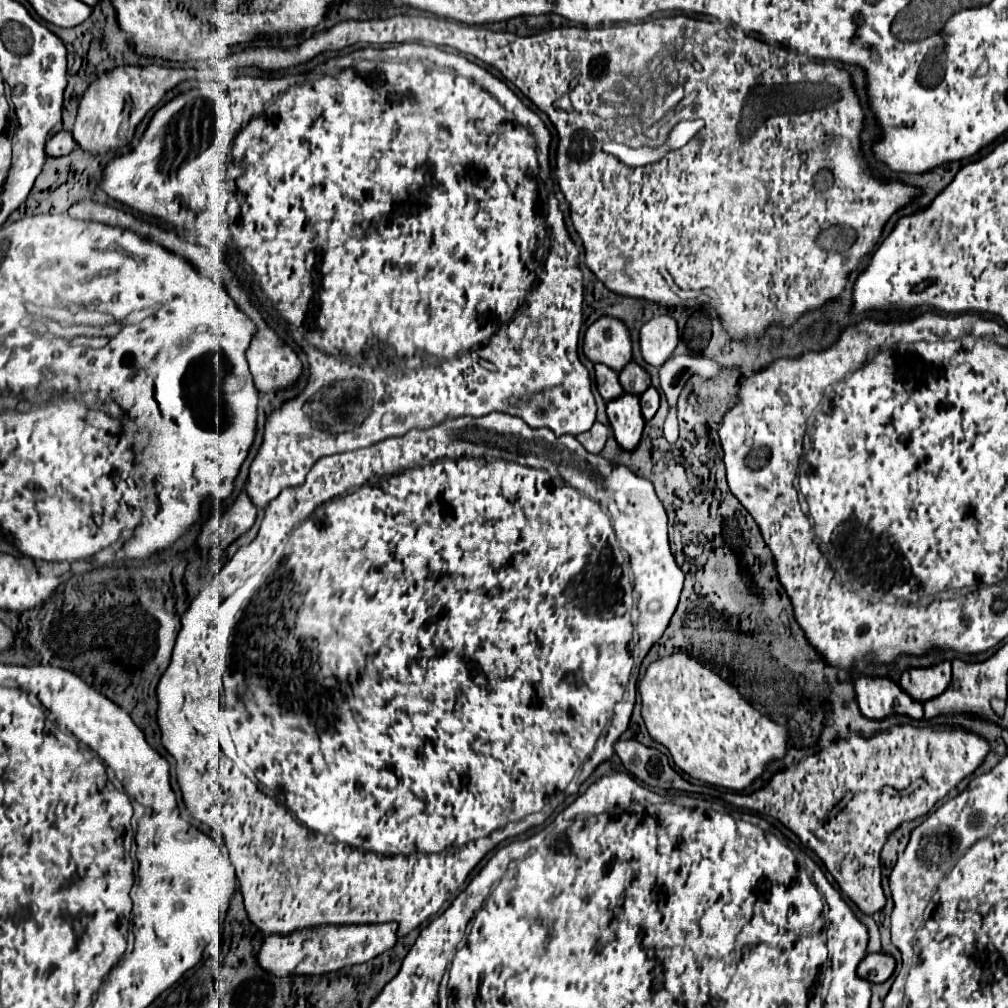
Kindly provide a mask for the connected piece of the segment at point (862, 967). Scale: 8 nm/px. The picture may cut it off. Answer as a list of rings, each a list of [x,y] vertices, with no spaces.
[[[868,953],[860,965],[858,965],[858,975],[870,983],[882,983],[894,973],[896,961],[888,953]]]

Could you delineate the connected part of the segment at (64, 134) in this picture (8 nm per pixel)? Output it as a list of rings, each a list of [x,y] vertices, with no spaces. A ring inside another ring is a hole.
[[[62,129],[58,133],[54,133],[48,141],[46,141],[46,155],[52,155],[52,157],[60,157],[60,155],[68,155],[72,149],[76,149],[76,141],[72,137],[70,131]]]

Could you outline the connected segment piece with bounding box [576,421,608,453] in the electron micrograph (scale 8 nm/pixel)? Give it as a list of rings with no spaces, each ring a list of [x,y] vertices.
[[[596,421],[588,433],[582,433],[582,435],[576,437],[576,439],[578,439],[590,453],[600,453],[602,447],[604,447],[604,443],[606,443],[606,439],[608,439],[608,427],[606,427],[604,423]]]

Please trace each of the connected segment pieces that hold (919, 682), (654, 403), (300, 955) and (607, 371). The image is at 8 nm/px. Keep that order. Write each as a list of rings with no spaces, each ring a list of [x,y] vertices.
[[[940,661],[930,667],[910,667],[902,673],[900,685],[906,689],[910,697],[916,697],[918,701],[926,701],[926,697],[940,695],[950,681],[950,661]]]
[[[650,387],[648,391],[644,391],[640,395],[640,405],[642,405],[644,419],[650,419],[658,411],[658,405],[660,405],[660,393],[658,393],[658,389]]]
[[[398,923],[374,925],[318,925],[292,931],[290,935],[270,935],[258,953],[258,963],[272,975],[322,975],[338,971],[346,965],[366,963],[372,957],[388,951],[398,939]]]
[[[602,363],[594,365],[596,369],[596,387],[600,391],[600,395],[604,397],[604,401],[610,401],[610,399],[616,399],[624,393],[620,381],[618,381],[618,373]]]

